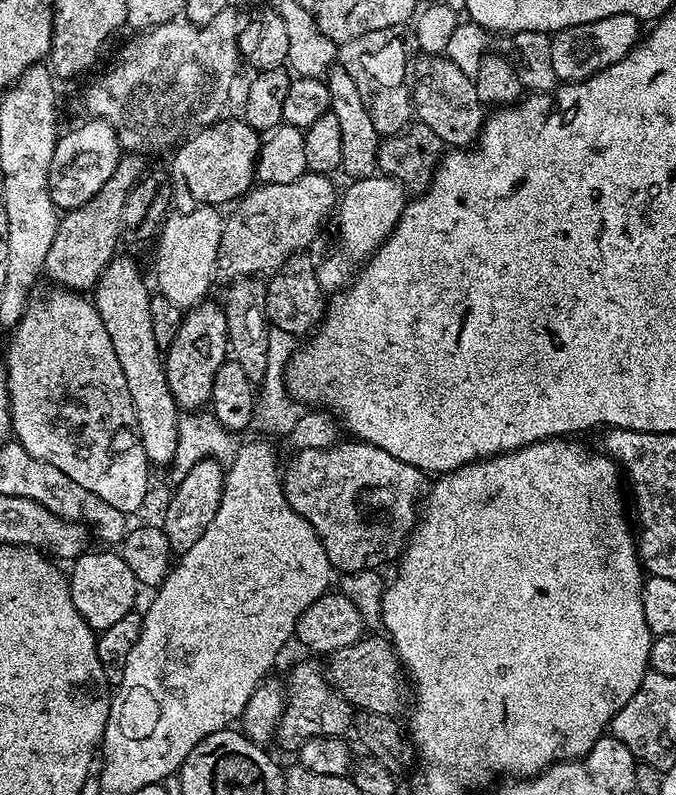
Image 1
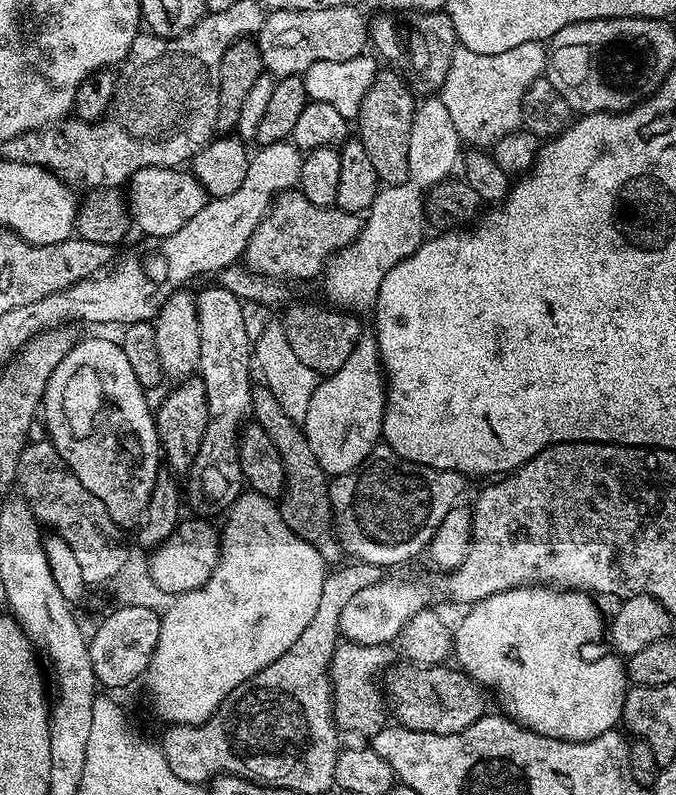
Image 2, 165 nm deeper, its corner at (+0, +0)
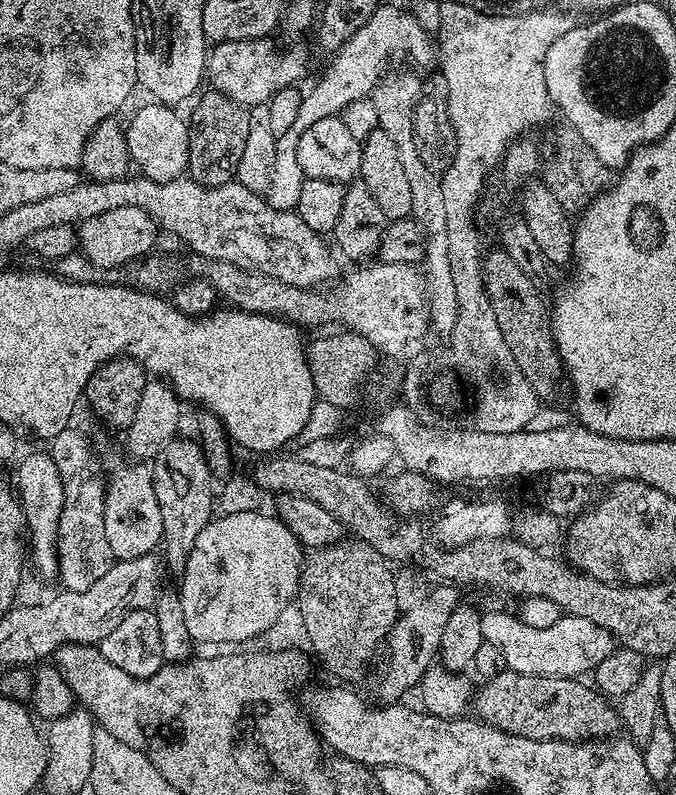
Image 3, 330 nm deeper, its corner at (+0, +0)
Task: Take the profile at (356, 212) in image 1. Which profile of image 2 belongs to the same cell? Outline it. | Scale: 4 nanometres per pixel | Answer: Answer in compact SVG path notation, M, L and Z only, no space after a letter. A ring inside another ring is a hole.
M412 181L383 185L367 210L358 239L329 257L322 273L324 292L335 307L361 312L376 305L382 279L423 243L426 231L423 187Z

